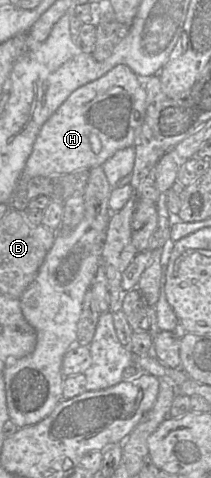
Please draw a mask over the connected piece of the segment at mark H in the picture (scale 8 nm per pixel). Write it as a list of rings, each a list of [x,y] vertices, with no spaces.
[[[124,64],[77,88],[41,127],[20,179],[89,170],[102,166],[118,150],[134,147],[144,121],[146,96],[141,78]]]

